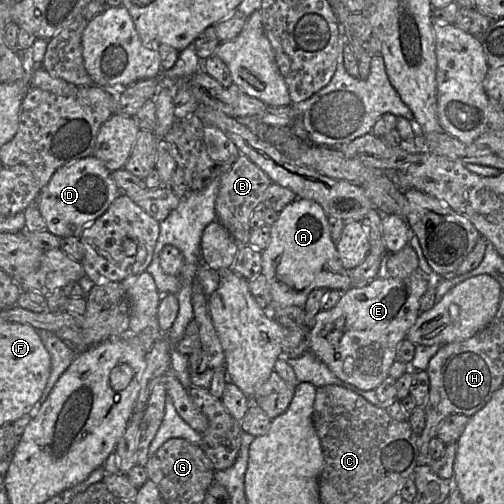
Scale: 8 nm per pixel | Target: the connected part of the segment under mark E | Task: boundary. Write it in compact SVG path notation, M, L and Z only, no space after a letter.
M419 269L404 279L395 278L379 278L362 287L352 287L342 294L339 302L330 310L320 311L316 317L314 326L309 331L309 350L314 353L322 362L324 362L331 372L340 380L352 384L361 390L375 390L388 376L392 364L396 360L396 352L399 344L406 339L406 333L415 323L419 315L420 299L424 295L428 287L428 275L420 272Z

